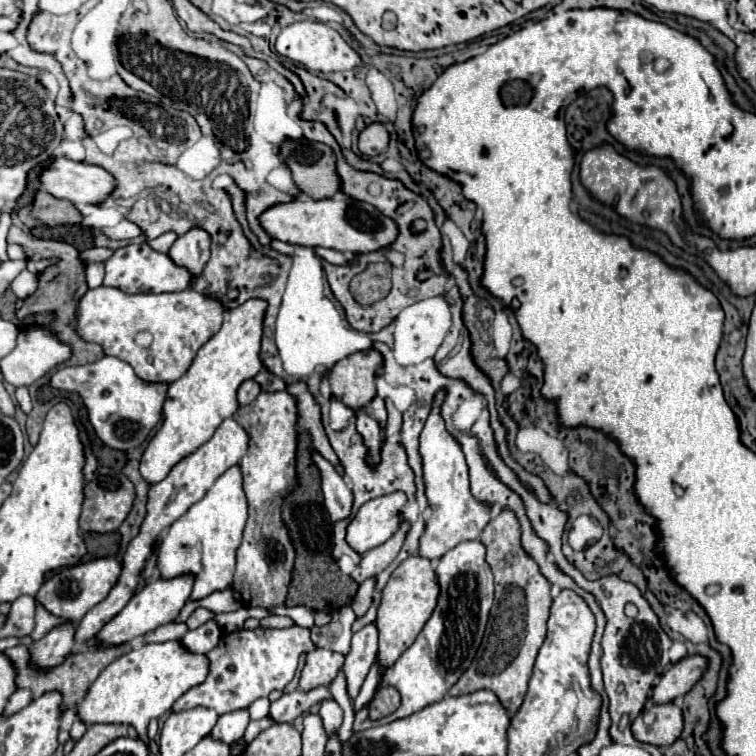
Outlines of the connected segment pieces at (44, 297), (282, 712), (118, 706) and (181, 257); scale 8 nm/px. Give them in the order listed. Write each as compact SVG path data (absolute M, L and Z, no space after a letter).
M16 226L10 228L8 242L22 244L24 250L26 250L26 256L30 260L48 260L48 258L56 258L58 260L56 264L48 266L38 276L38 290L24 300L24 306L18 310L18 318L24 318L24 316L36 314L36 312L48 312L48 310L56 312L58 314L58 320L54 322L54 328L58 332L58 338L72 346L72 356L70 356L70 360L66 364L68 366L78 366L78 364L90 364L90 362L100 360L104 356L104 350L98 344L92 344L92 342L82 340L82 336L78 336L78 332L76 332L76 324L78 324L78 302L82 300L82 296L88 290L86 276L84 276L84 262L80 260L78 250L74 246L62 242L62 240L38 240L38 238L32 238L30 234L22 232Z
M318 686L318 688L312 688L308 692L306 690L294 690L294 692L284 694L276 702L272 702L270 716L278 724L282 724L282 722L292 724L300 714L308 712L314 704L318 704L326 698L330 698L330 692L328 692L326 686Z
M170 640L170 642L160 642L160 644L144 644L138 650L132 650L128 654L122 654L118 660L114 660L110 666L102 670L102 674L96 678L96 682L90 686L86 692L84 700L78 704L78 716L84 724L108 724L108 722L118 722L118 724L132 724L142 736L144 742L146 738L146 726L152 718L162 716L164 712L172 710L172 704L190 688L202 684L208 676L210 670L210 660L206 660L206 654L194 654L188 648L182 646L180 640Z
M192 228L190 232L178 236L172 244L168 256L178 264L188 268L194 276L200 276L210 258L210 234L204 228Z

